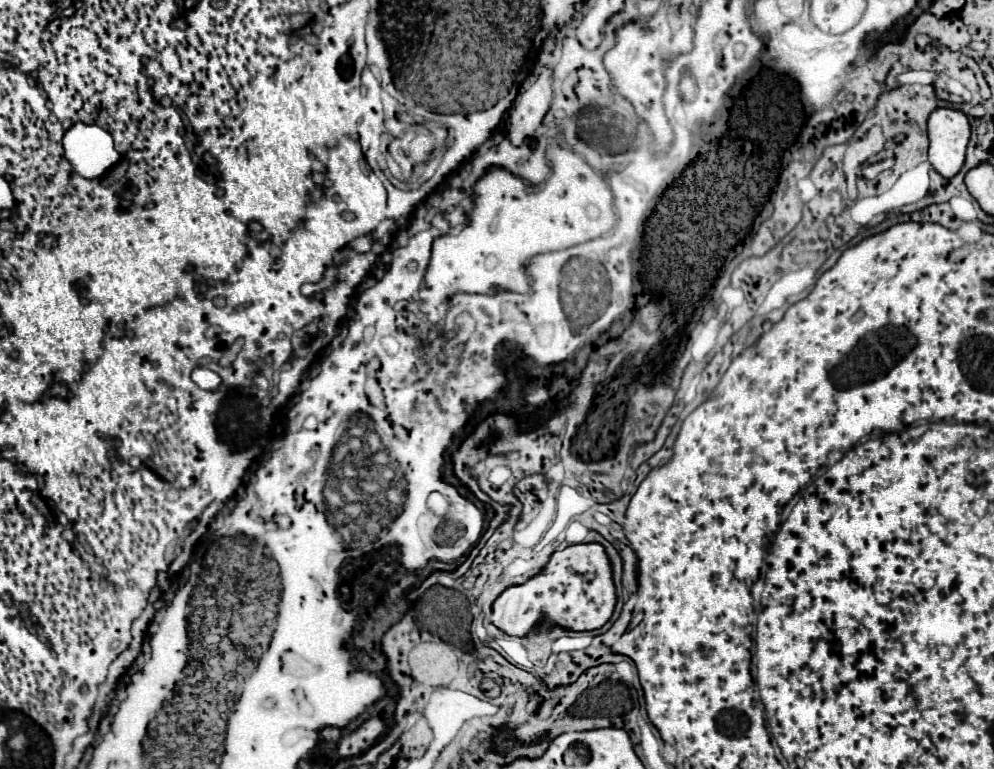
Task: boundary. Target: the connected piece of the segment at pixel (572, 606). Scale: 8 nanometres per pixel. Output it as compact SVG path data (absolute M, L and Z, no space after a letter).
M600 542L554 550L546 566L516 588L518 592L514 594L514 600L504 600L502 594L496 598L490 614L490 622L500 632L516 638L532 636L540 624L550 624L570 632L598 630L610 620L616 606L612 564Z

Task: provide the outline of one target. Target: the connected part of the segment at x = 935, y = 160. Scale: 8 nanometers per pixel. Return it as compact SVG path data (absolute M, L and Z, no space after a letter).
M936 108L928 118L930 150L928 160L942 176L952 178L964 164L970 140L970 122L964 112L954 108Z

